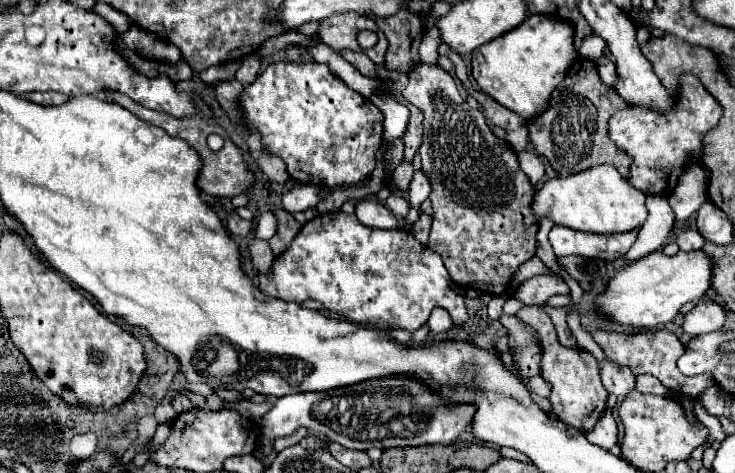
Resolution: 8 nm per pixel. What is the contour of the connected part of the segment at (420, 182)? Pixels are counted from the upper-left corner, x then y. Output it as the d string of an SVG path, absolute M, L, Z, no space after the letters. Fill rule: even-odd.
M418 169L412 177L409 185L409 199L410 205L417 210L420 210L420 205L424 199L428 199L432 187L430 187L430 179Z

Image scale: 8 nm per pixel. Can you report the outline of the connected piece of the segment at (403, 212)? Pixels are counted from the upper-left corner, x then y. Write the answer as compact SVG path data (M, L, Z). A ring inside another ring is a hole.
M390 195L388 199L386 199L386 207L396 215L396 217L406 217L408 215L408 201L406 199L402 199L402 197L398 197L398 195Z

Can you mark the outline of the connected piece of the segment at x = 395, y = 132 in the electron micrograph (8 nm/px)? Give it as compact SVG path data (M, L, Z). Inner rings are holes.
M372 95L370 101L382 111L384 115L384 137L388 141L394 139L402 139L406 129L408 129L408 119L410 119L410 111L406 105L402 105L400 101L392 99L392 97L384 97L384 95Z

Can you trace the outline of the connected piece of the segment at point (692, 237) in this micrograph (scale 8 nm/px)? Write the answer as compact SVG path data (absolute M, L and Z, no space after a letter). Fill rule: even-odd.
M686 229L678 235L678 245L682 251L694 251L694 249L702 249L704 247L704 237L700 237L698 229Z

